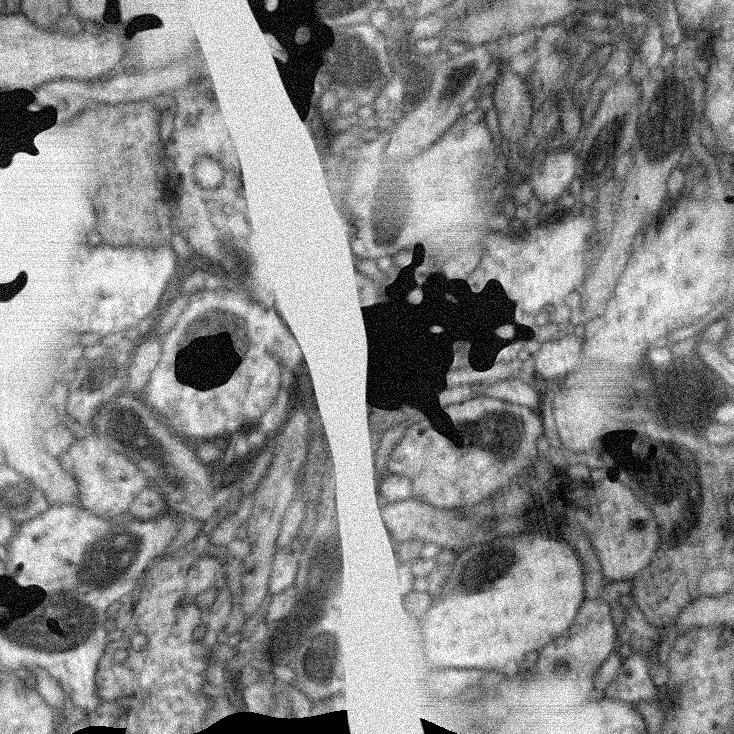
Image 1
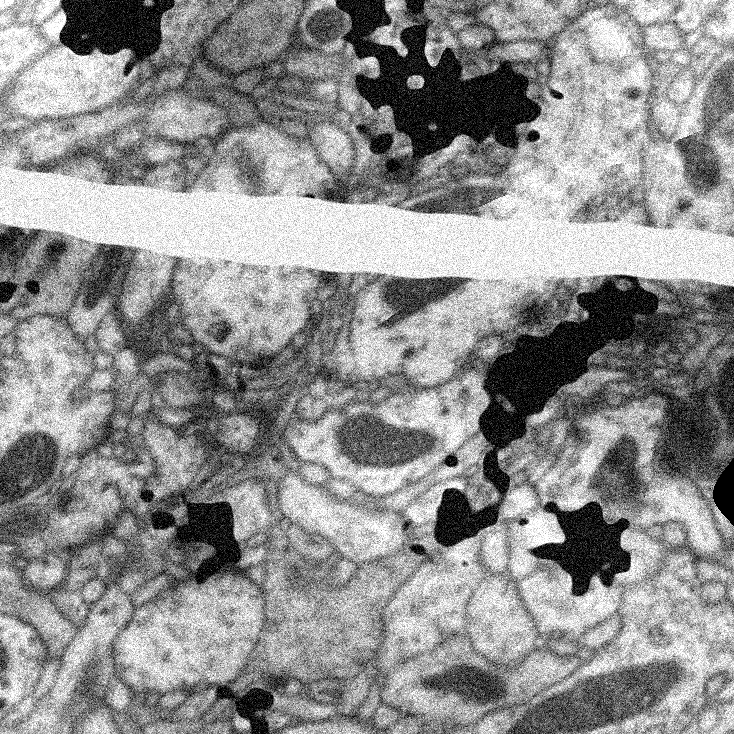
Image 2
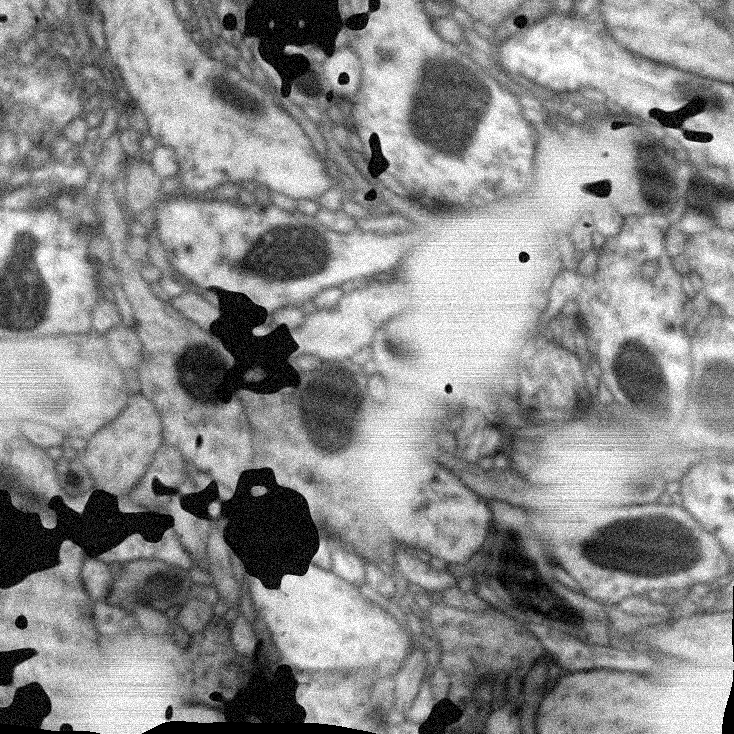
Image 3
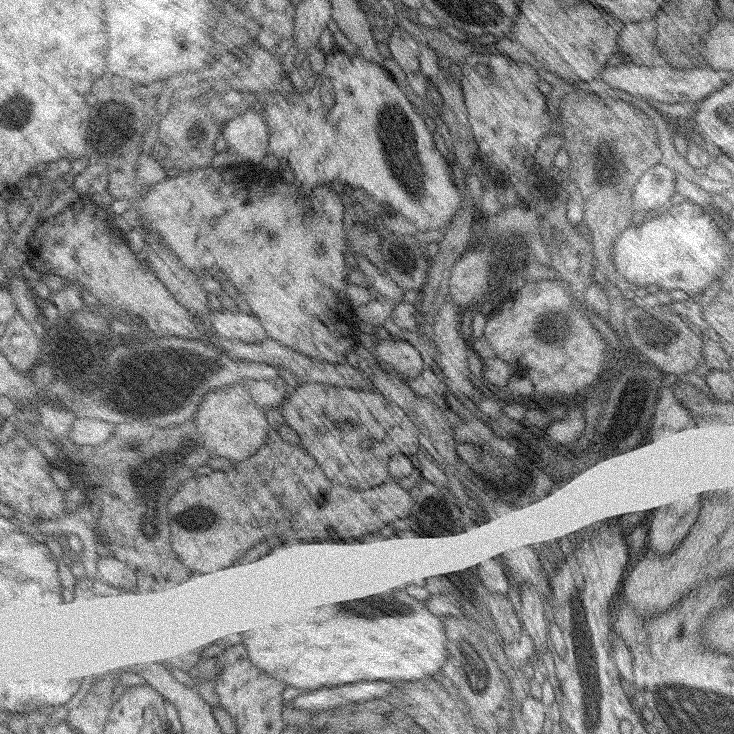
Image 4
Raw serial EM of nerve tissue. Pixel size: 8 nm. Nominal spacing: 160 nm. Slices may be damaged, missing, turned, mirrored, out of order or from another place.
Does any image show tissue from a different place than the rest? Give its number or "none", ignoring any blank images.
none

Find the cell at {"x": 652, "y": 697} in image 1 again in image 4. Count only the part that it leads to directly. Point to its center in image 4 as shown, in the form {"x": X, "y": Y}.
{"x": 197, "y": 722}

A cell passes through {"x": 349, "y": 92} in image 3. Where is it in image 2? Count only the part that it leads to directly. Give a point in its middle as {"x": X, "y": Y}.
{"x": 334, "y": 147}

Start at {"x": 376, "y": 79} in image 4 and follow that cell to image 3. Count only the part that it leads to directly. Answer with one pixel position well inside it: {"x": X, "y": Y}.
{"x": 221, "y": 128}

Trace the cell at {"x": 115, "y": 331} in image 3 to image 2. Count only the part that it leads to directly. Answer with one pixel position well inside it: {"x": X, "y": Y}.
{"x": 494, "y": 552}

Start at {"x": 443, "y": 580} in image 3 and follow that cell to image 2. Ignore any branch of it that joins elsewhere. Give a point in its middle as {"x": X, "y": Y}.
{"x": 199, "y": 703}

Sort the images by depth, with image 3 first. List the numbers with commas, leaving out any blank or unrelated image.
3, 2, 4, 1

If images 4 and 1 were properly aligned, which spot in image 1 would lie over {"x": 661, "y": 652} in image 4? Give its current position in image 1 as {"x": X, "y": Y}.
{"x": 89, "y": 567}

